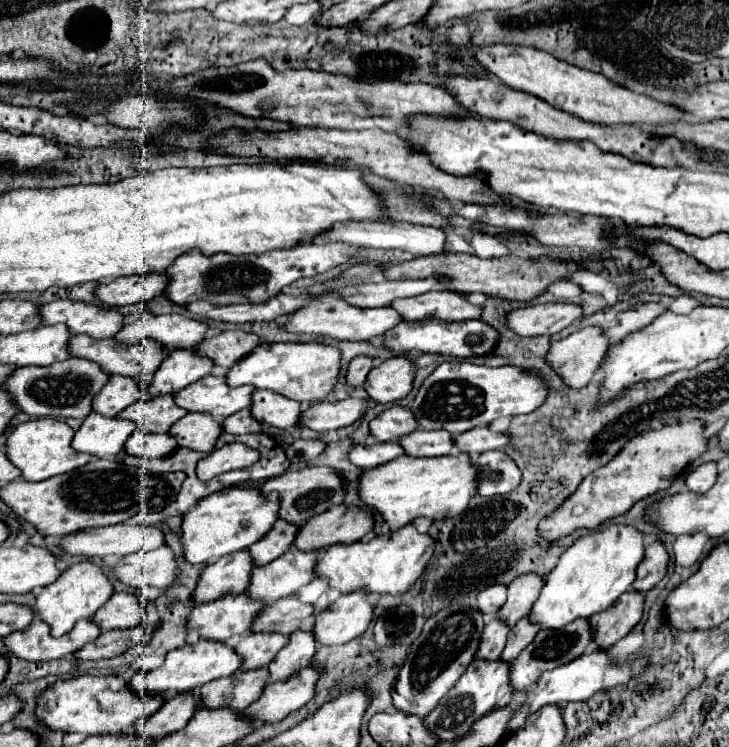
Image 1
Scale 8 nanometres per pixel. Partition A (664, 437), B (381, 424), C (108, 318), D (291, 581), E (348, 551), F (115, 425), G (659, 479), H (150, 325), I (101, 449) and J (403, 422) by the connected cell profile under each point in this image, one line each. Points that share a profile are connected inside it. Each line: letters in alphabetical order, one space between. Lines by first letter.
A G
B J
C
D
E
F I
H

